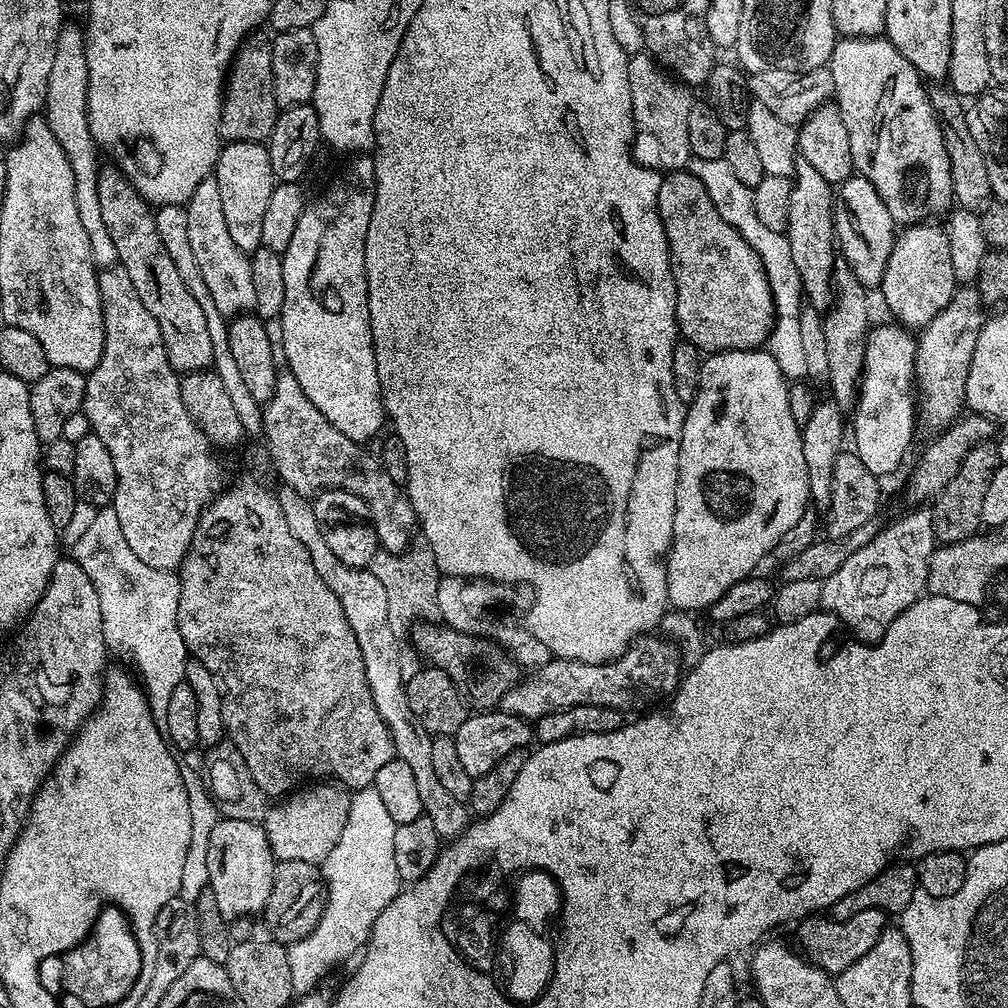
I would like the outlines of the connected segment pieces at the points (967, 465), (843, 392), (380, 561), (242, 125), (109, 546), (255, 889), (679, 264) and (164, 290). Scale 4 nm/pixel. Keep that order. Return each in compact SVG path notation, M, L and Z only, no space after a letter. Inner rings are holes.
M992 442L974 446L964 455L962 466L958 466L958 474L950 478L950 486L946 486L946 490L940 492L930 508L932 529L940 544L969 540L981 531L982 502L990 486L990 478L994 478L994 470L1000 465L997 445Z
M840 262L834 269L834 299L831 308L824 316L826 330L826 355L830 361L827 387L832 388L831 399L848 410L852 399L861 391L860 380L864 376L864 353L870 339L870 323L868 324L869 293L858 282L858 278L848 269L848 265Z
M426 546L421 547L421 550L412 548L397 554L383 550L377 551L370 570L386 589L390 620L398 628L403 628L408 623L411 625L415 622L430 620L439 615L438 582L442 573L433 552Z
M260 35L245 36L230 65L224 90L224 105L220 111L221 141L258 144L267 141L274 130L278 105L274 94L272 40Z
M111 506L101 507L97 512L100 513L73 542L70 556L86 570L90 582L94 582L94 590L98 590L104 641L109 649L121 648L132 659L152 716L157 722L163 722L174 686L184 683L184 671L190 659L178 630L180 578L175 571L163 572L146 566L146 562L130 550L122 526L118 524L118 514Z
M217 819L210 834L210 850L206 854L208 887L214 890L218 910L225 920L252 918L263 913L266 898L270 898L270 886L274 886L274 874L278 861L270 850L263 827L257 822Z
M681 170L679 172L667 173L661 179L660 189L658 190L658 214L662 218L662 226L666 230L666 242L668 243L668 253L670 254L672 277L676 283L676 326L679 335L683 339L689 340L695 348L700 349L701 353L704 354L729 352L730 350L750 350L751 348L760 348L767 345L768 335L772 333L772 326L776 322L776 307L772 301L772 291L770 290L768 275L762 266L757 252L744 241L742 234L738 234L738 230L734 226L727 224L718 214L718 210L710 198L706 186L702 186L700 179L690 171Z
M108 162L98 173L98 202L102 209L102 218L106 221L106 230L110 230L110 239L114 241L117 261L130 274L130 282L134 282L134 290L138 290L138 298L142 298L142 306L150 310L154 322L158 322L158 330L162 330L162 342L166 346L166 358L170 358L170 366L178 374L197 372L203 368L212 368L214 345L210 343L210 330L206 326L206 314L202 314L202 306L198 306L198 298L186 290L178 275L178 266L170 259L166 246L162 246L162 238L158 238L158 226L153 205L142 199L138 190L123 176L115 164Z

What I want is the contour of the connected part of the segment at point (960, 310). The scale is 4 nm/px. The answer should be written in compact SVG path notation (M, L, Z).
M974 286L957 287L954 298L946 302L946 310L919 333L916 340L914 384L918 389L918 416L928 428L943 430L961 415L966 374L970 374L970 358L978 346L978 334L986 319L986 305Z

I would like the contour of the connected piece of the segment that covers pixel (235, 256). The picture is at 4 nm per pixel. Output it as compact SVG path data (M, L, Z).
M215 175L208 176L190 194L186 205L186 218L190 237L190 246L194 258L198 258L198 270L202 270L202 278L214 298L214 306L218 306L218 314L226 318L242 316L251 313L254 309L254 281L250 275L249 253L238 250L238 245L230 238L228 227L226 227L226 213L222 210L222 193L218 190L218 182Z

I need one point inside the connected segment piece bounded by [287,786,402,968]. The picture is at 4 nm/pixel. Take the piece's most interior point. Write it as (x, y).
(361, 878)

